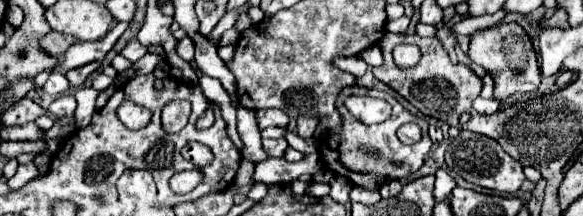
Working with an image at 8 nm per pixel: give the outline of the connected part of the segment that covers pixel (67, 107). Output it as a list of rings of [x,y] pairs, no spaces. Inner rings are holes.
[[[65,93],[61,97],[57,97],[51,105],[49,105],[49,111],[55,115],[55,117],[65,117],[65,115],[71,115],[75,111],[77,103],[75,103],[75,97],[71,93]]]

